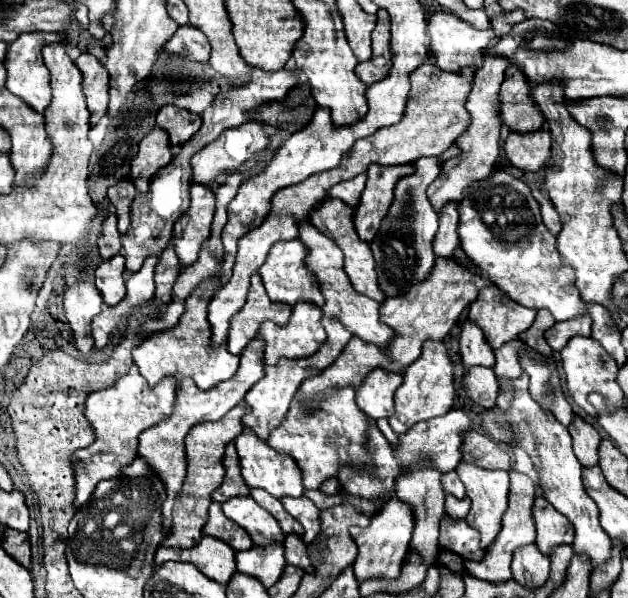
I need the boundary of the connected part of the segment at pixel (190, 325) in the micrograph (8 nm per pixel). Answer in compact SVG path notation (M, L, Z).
M217 281L201 283L193 295L185 299L185 313L181 321L165 331L157 331L151 337L145 337L133 349L133 361L139 367L139 373L145 377L149 387L155 387L165 377L175 377L177 387L183 379L191 377L201 391L213 389L217 383L231 379L239 367L239 357L231 355L227 347L223 349L207 349L207 341L211 341L211 327L207 321L207 301L211 299L213 291L219 287Z

